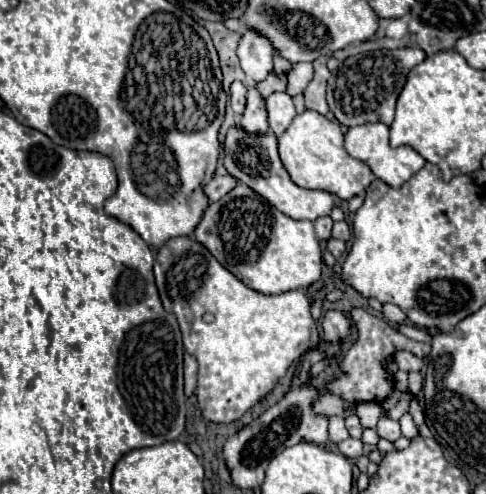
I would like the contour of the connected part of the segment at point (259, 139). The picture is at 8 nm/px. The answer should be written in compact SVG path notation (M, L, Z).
M232 126L226 132L226 140L224 140L224 168L238 182L250 186L256 194L266 198L274 208L278 208L280 212L284 212L286 216L290 216L294 220L312 220L314 222L316 218L328 216L332 212L332 206L334 206L332 194L328 194L324 190L306 190L292 182L284 164L280 162L274 132L250 134L250 132L242 130L240 126Z

